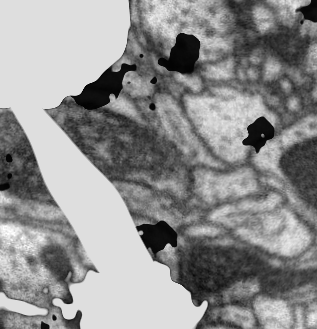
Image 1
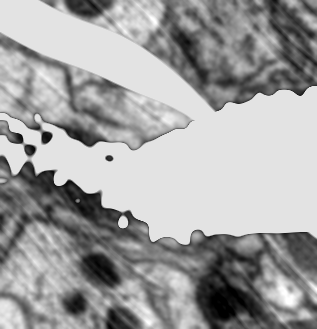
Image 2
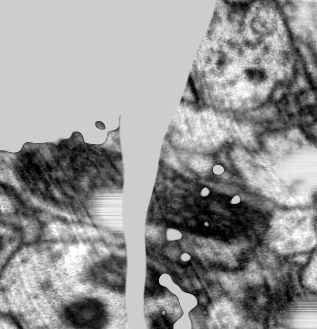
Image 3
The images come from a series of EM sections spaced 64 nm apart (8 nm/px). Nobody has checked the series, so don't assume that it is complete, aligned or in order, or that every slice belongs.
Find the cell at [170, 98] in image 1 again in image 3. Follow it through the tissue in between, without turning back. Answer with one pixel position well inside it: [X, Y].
[202, 167]

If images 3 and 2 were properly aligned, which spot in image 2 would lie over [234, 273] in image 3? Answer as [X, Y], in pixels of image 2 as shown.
[202, 268]

